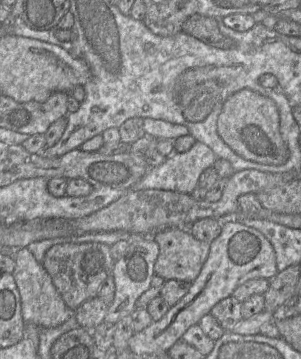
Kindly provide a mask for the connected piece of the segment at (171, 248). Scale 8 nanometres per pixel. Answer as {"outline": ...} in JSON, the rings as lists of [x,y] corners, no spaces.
{"outline":[[[167,228],[150,236],[159,245],[155,274],[165,280],[193,282],[208,257],[211,242],[196,239],[187,228]]]}

